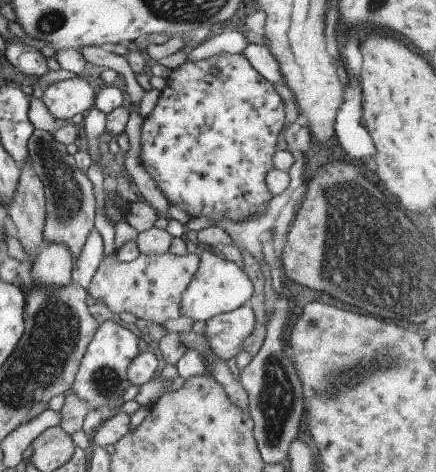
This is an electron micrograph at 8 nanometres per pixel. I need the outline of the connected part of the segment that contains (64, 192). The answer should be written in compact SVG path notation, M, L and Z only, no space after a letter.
M34 129L29 137L28 159L43 184L45 216L43 223L43 240L63 244L71 252L72 260L81 252L87 234L93 230L95 218L95 198L93 186L78 169L77 156L65 152L65 145L57 142L52 134L40 129Z

